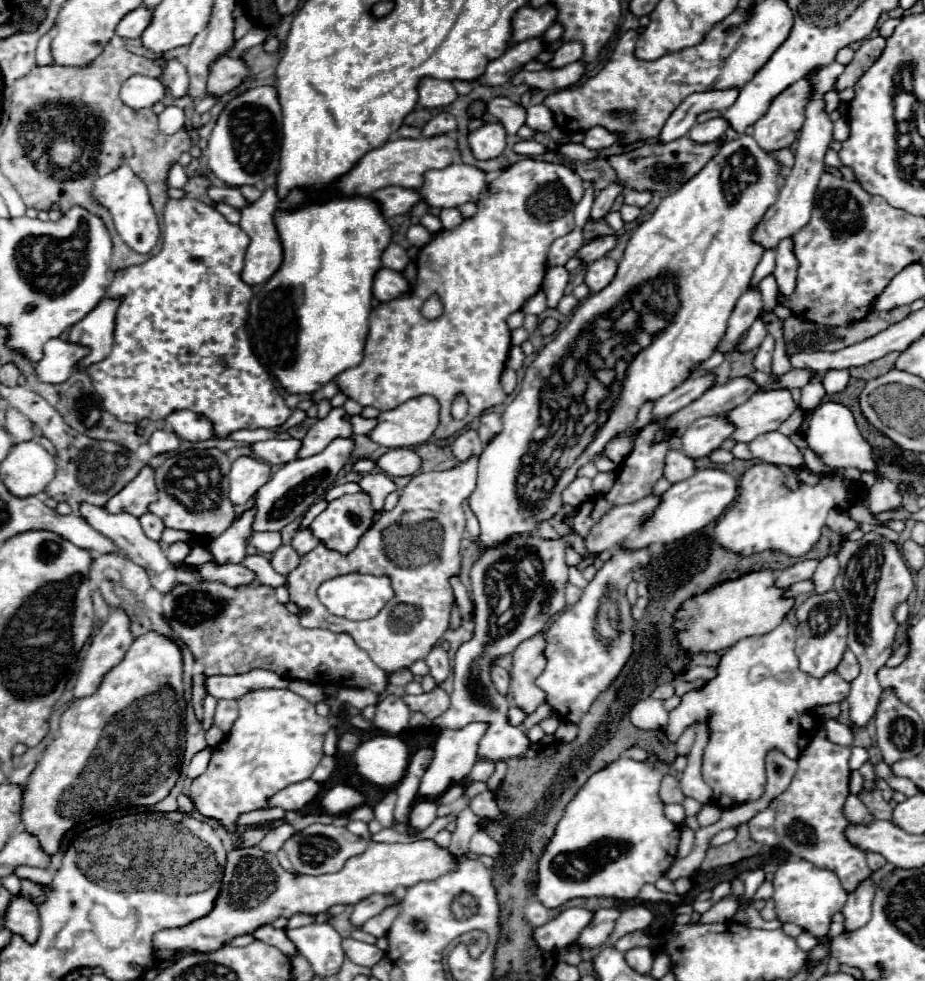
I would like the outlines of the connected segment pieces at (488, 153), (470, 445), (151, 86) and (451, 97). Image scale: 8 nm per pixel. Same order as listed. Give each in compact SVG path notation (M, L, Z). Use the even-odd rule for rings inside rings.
M488 122L482 128L470 132L468 142L478 160L496 158L506 146L506 130L500 122Z
M462 430L454 442L452 442L452 452L454 456L460 460L460 462L466 462L468 458L472 456L480 456L484 452L484 444L482 440L478 438L478 432L476 430Z
M132 76L124 82L120 98L130 108L140 110L140 108L150 108L152 104L160 102L164 98L164 94L166 94L166 88L162 86L162 82L158 78Z
M422 78L418 84L418 102L424 108L444 108L456 100L452 82L438 78Z

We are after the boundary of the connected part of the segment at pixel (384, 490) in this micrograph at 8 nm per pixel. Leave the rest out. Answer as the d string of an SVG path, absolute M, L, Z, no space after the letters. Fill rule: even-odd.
M378 472L378 474L364 474L358 484L372 498L372 506L374 506L376 512L382 512L384 498L390 492L396 492L398 490L398 486L392 482L392 478L386 476L386 474L382 474L382 472Z

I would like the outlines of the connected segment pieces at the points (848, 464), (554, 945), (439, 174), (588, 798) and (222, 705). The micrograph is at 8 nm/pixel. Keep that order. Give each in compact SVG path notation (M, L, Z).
M822 402L810 418L810 426L806 432L806 442L808 448L828 466L832 468L832 472L836 472L838 468L860 468L860 470L874 470L874 456L872 456L872 448L868 446L868 442L860 436L856 422L852 418L852 412L842 406L842 404L834 404L834 402Z
M568 908L554 920L534 930L534 942L540 950L562 950L566 948L592 920L592 912L584 908Z
M452 164L442 170L424 174L422 186L416 190L420 200L436 208L458 208L466 202L476 202L486 188L486 174L468 164Z
M654 756L638 762L630 758L618 758L592 774L584 786L576 792L572 802L564 808L560 822L556 824L554 836L538 858L538 880L536 898L546 908L558 908L572 898L606 896L616 900L632 900L644 884L654 884L676 860L676 848L680 840L680 828L664 816L664 802L658 794L662 778L668 774L668 764Z
M218 700L214 724L216 724L224 734L228 734L230 728L232 728L232 722L236 722L236 714L238 714L238 704L236 704L236 700Z

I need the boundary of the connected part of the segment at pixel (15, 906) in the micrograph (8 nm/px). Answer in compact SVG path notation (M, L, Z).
M24 896L12 898L12 902L8 904L8 910L4 914L4 926L10 928L10 932L20 934L26 942L30 942L30 944L36 942L36 938L40 934L40 920L38 920L36 906Z

